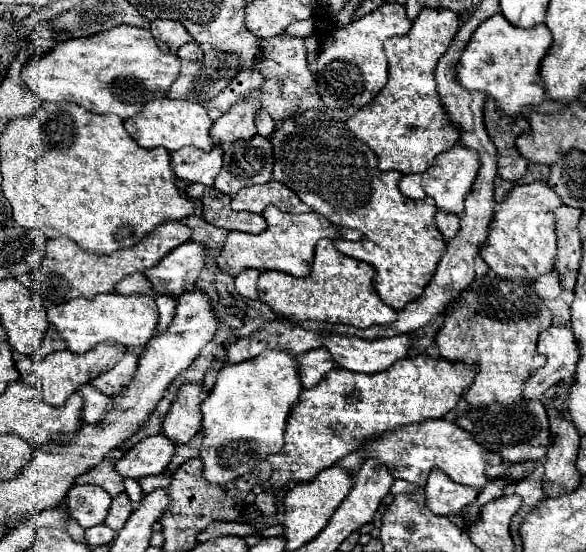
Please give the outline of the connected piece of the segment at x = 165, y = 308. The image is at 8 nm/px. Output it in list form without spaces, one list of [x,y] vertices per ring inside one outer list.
[[[157,295],[155,297],[155,303],[157,303],[157,309],[159,309],[159,325],[157,325],[157,333],[163,333],[171,319],[173,319],[173,313],[175,313],[175,307],[177,307],[177,297],[169,297],[169,295]]]

